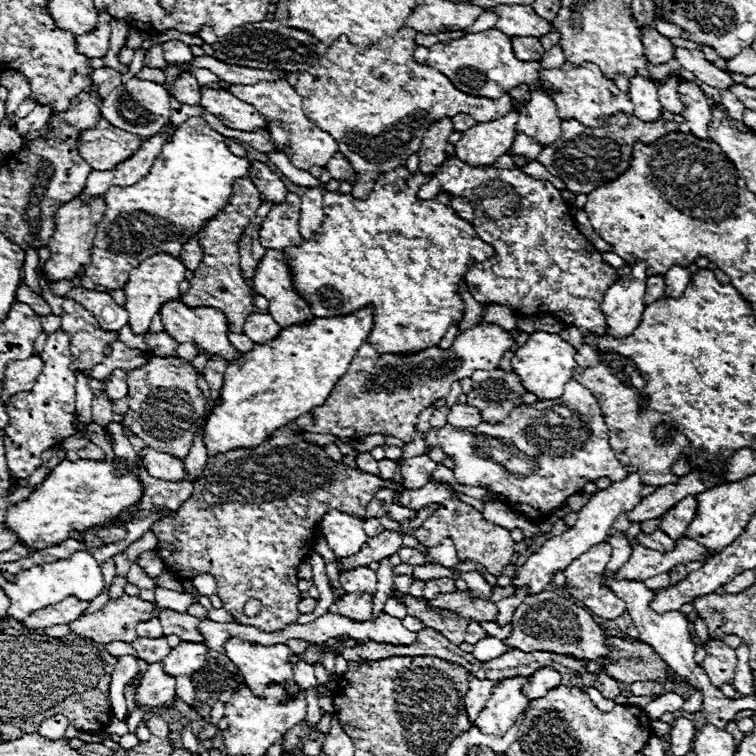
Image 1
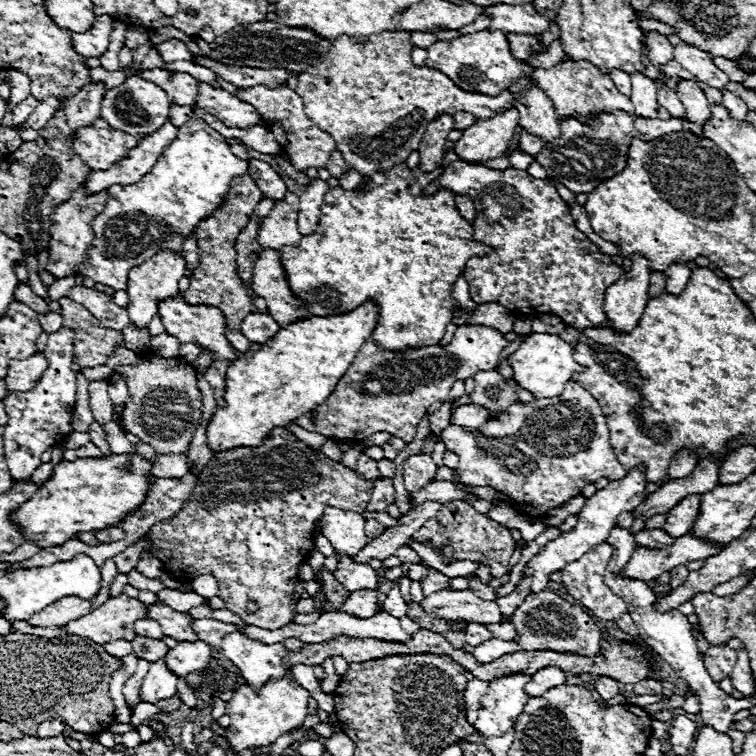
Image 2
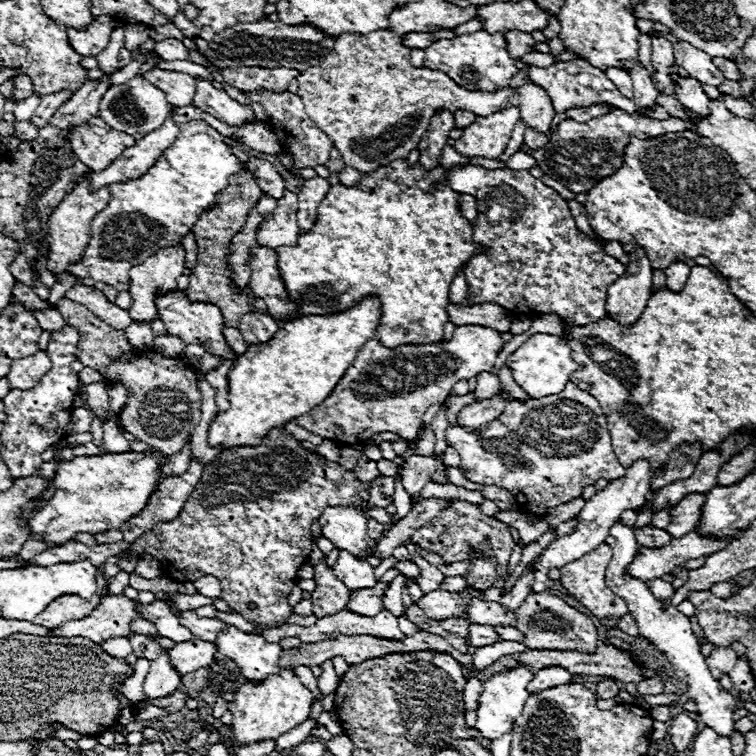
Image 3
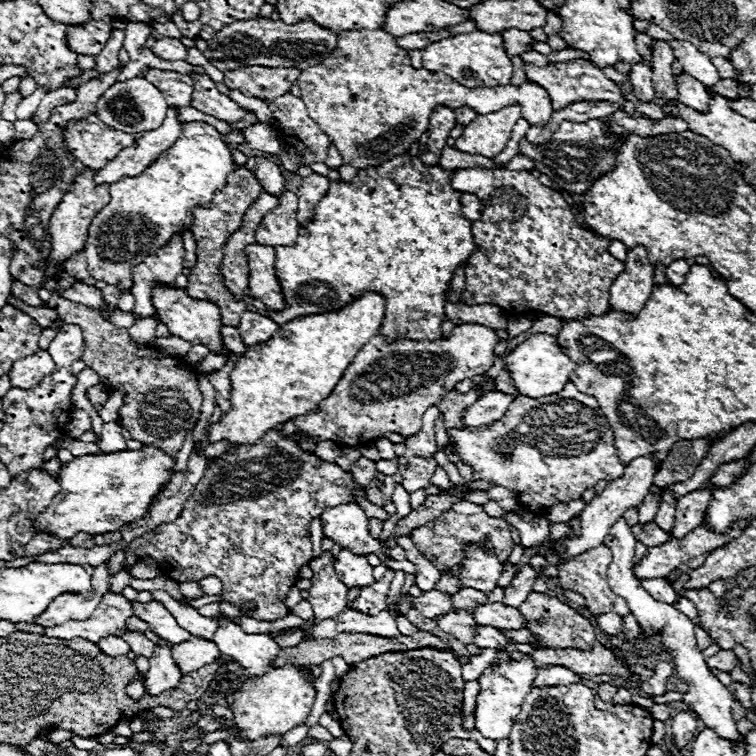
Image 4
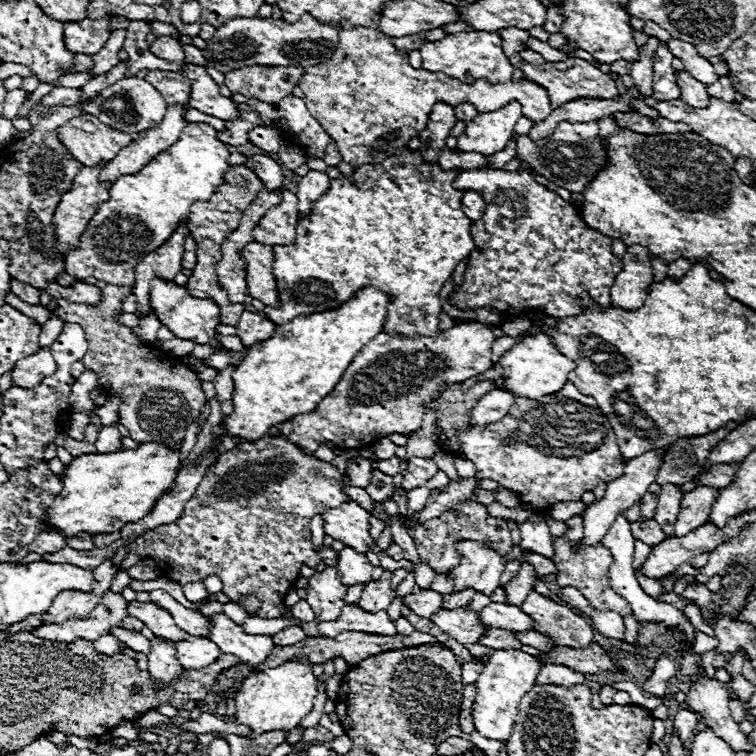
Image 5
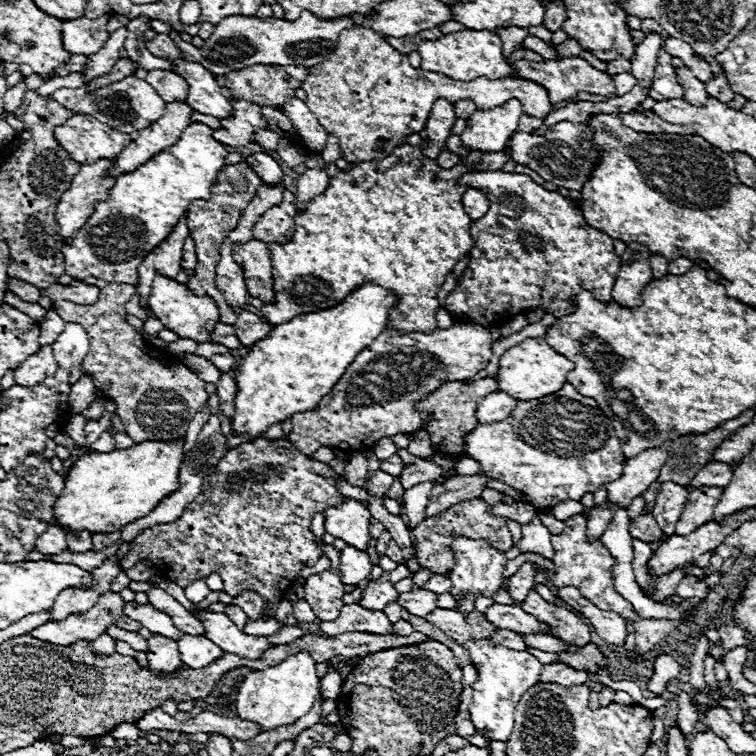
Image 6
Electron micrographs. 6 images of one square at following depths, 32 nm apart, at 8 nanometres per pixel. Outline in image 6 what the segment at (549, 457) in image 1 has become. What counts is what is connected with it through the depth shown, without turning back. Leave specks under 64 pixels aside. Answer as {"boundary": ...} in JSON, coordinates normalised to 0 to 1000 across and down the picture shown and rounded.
{"boundary":[[[746,508],[741,519],[714,529],[688,529],[675,553],[653,561],[635,561],[630,569],[616,574],[616,601],[638,614],[635,624],[646,624],[653,635],[690,648],[709,672],[733,672],[749,661],[767,661],[772,653],[786,653],[794,643],[817,635],[828,614],[828,603],[810,561],[788,534],[778,537],[778,532],[786,529],[765,521],[757,508]]]}

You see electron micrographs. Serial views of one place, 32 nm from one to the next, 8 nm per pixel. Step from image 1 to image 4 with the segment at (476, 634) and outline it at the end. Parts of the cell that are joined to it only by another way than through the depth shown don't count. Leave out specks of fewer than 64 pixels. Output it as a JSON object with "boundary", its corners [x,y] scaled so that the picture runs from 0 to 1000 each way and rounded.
{"boundary":[[[635,828],[632,841],[627,847],[627,852],[638,854],[638,857],[667,857],[675,849],[677,847],[669,844],[667,836],[661,836],[659,831],[651,831],[651,828]]]}

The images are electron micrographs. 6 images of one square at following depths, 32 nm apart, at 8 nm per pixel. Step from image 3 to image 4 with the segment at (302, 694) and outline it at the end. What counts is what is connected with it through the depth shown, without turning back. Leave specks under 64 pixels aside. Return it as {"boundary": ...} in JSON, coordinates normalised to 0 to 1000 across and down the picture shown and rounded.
{"boundary":[[[378,878],[370,884],[362,884],[360,889],[352,889],[349,894],[325,897],[320,910],[310,918],[310,958],[320,963],[317,976],[339,979],[344,974],[354,971],[376,971],[384,963],[402,955],[402,950],[410,944],[413,929],[418,921],[418,910],[413,907],[413,899],[407,899],[407,892],[399,886],[399,881]]]}

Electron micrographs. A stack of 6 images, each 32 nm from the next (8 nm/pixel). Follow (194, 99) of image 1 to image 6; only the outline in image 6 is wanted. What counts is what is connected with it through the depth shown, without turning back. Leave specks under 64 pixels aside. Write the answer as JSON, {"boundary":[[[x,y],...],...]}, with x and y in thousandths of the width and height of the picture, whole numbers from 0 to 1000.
{"boundary":[[[198,93],[193,101],[196,111],[206,116],[209,127],[217,135],[230,135],[230,132],[243,132],[246,130],[246,108],[235,98],[225,93]]]}

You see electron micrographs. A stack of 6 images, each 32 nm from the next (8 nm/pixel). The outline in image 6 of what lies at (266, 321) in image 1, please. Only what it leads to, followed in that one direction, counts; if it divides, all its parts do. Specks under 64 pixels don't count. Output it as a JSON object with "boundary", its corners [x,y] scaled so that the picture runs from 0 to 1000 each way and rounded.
{"boundary":[[[317,413],[317,418],[312,421],[312,444],[323,458],[333,458],[341,450],[352,447],[360,437],[360,429],[354,429],[352,423],[347,423],[344,418],[333,415],[333,413]]]}

